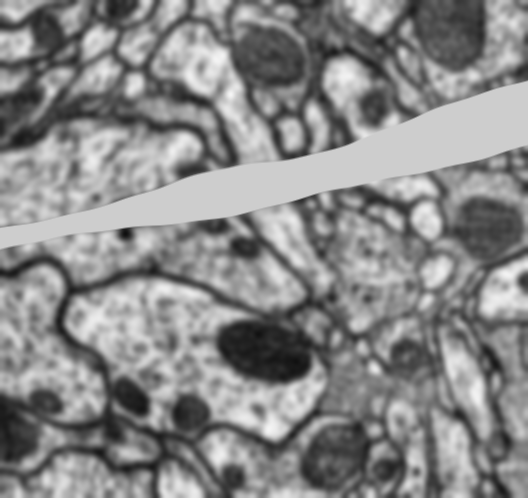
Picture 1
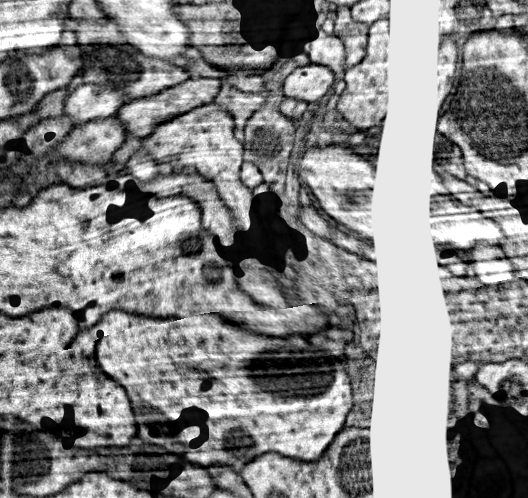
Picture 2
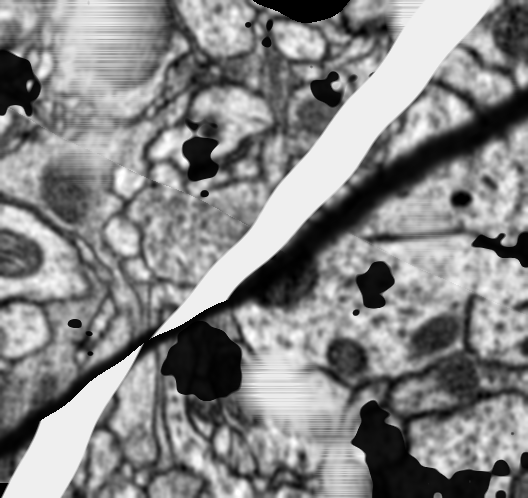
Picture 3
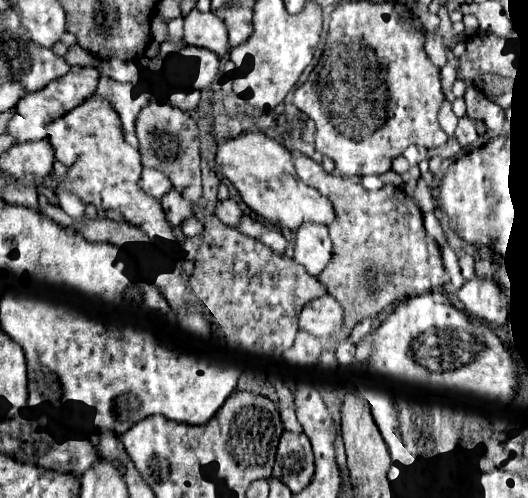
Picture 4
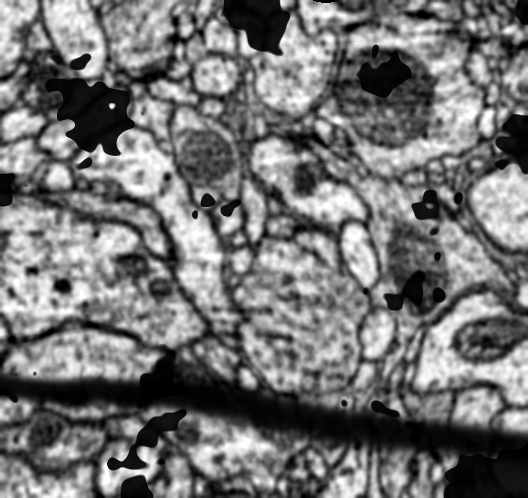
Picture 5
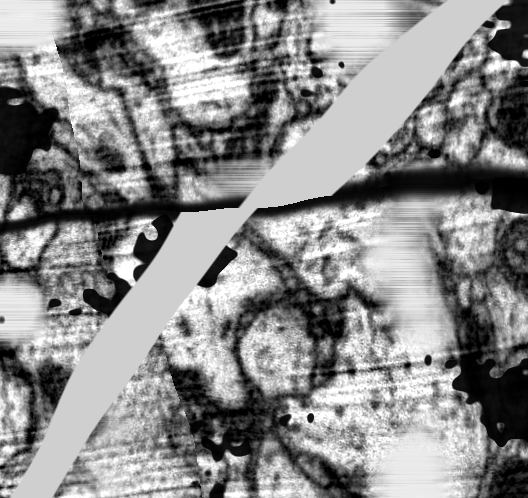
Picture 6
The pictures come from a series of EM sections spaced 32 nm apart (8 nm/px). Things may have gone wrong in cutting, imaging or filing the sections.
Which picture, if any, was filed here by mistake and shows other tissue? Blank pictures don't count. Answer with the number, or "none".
6

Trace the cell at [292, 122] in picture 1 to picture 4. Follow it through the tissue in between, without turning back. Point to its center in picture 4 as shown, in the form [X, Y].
[176, 211]

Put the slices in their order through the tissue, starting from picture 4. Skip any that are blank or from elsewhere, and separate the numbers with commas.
4, 2, 3, 5, 1

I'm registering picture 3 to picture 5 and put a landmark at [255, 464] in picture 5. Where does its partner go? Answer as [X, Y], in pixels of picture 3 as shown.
[273, 454]

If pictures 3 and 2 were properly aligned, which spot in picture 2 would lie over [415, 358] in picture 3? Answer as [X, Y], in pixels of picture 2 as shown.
[183, 447]

